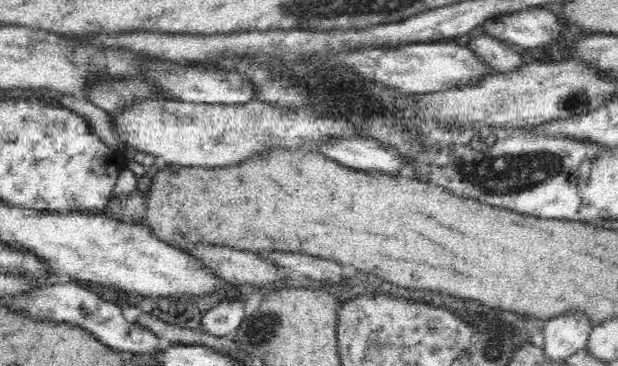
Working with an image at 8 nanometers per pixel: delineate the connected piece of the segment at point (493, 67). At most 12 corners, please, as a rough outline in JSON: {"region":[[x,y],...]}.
{"region":[[493,36],[468,49],[492,74],[522,67],[520,50]]}

